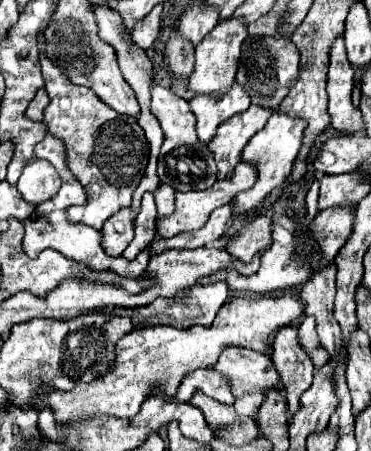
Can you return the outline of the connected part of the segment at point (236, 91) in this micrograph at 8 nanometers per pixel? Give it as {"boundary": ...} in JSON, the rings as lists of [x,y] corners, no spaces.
{"boundary":[[[234,82],[232,90],[228,94],[218,96],[218,98],[204,96],[204,94],[194,96],[190,100],[190,106],[198,120],[196,134],[204,144],[208,144],[214,138],[214,134],[222,122],[226,122],[234,114],[244,112],[250,106],[250,96],[238,82]]]}

